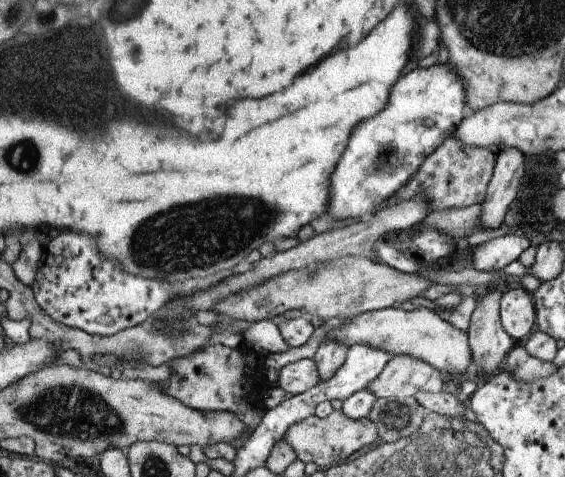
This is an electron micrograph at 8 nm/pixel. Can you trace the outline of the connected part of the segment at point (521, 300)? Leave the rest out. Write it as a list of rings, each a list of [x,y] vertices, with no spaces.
[[[504,290],[502,302],[500,302],[500,320],[502,328],[516,340],[522,340],[524,336],[530,336],[532,324],[536,322],[536,310],[532,296],[522,290]]]

